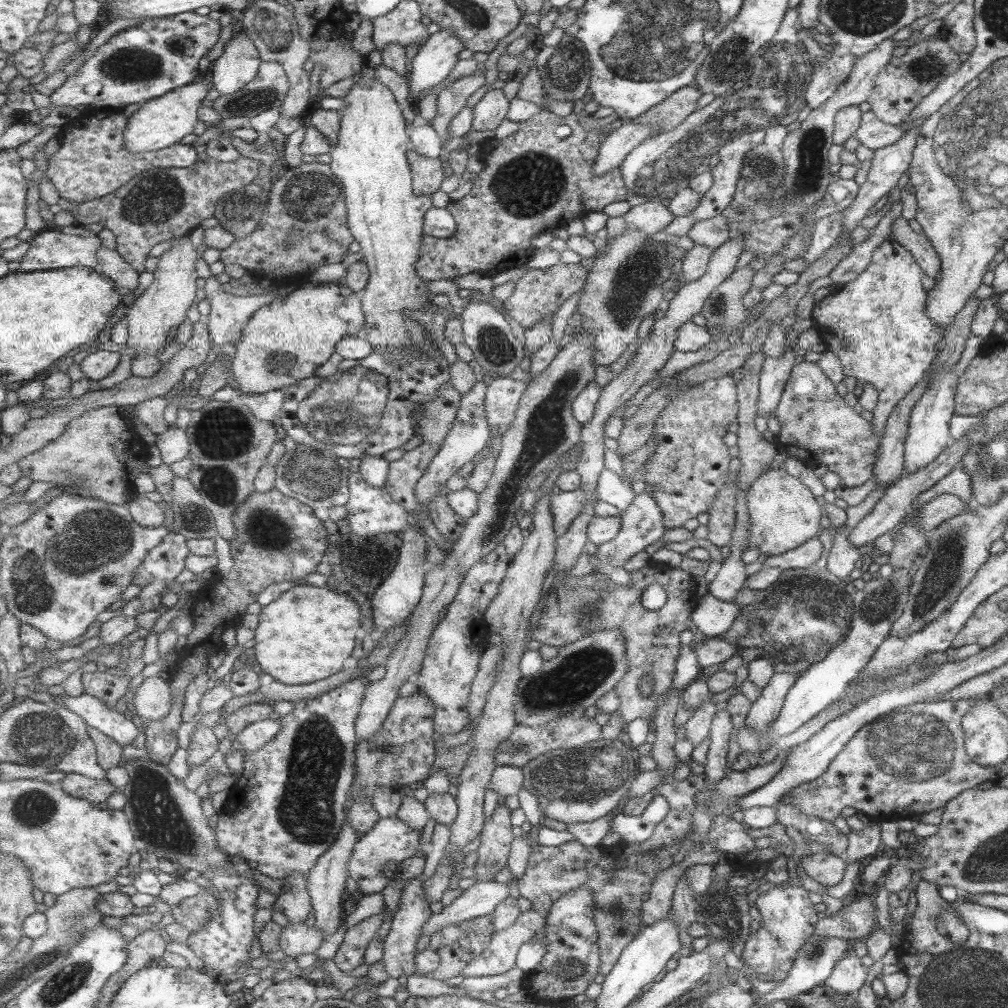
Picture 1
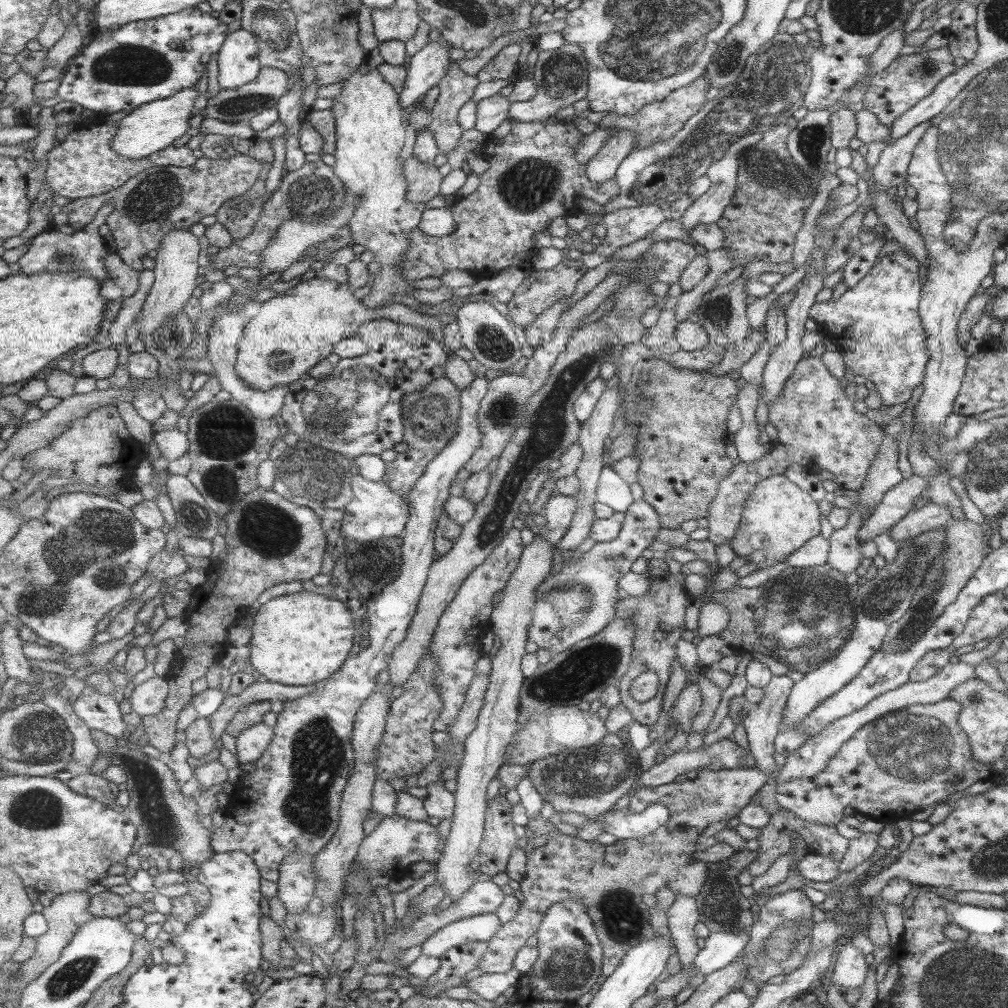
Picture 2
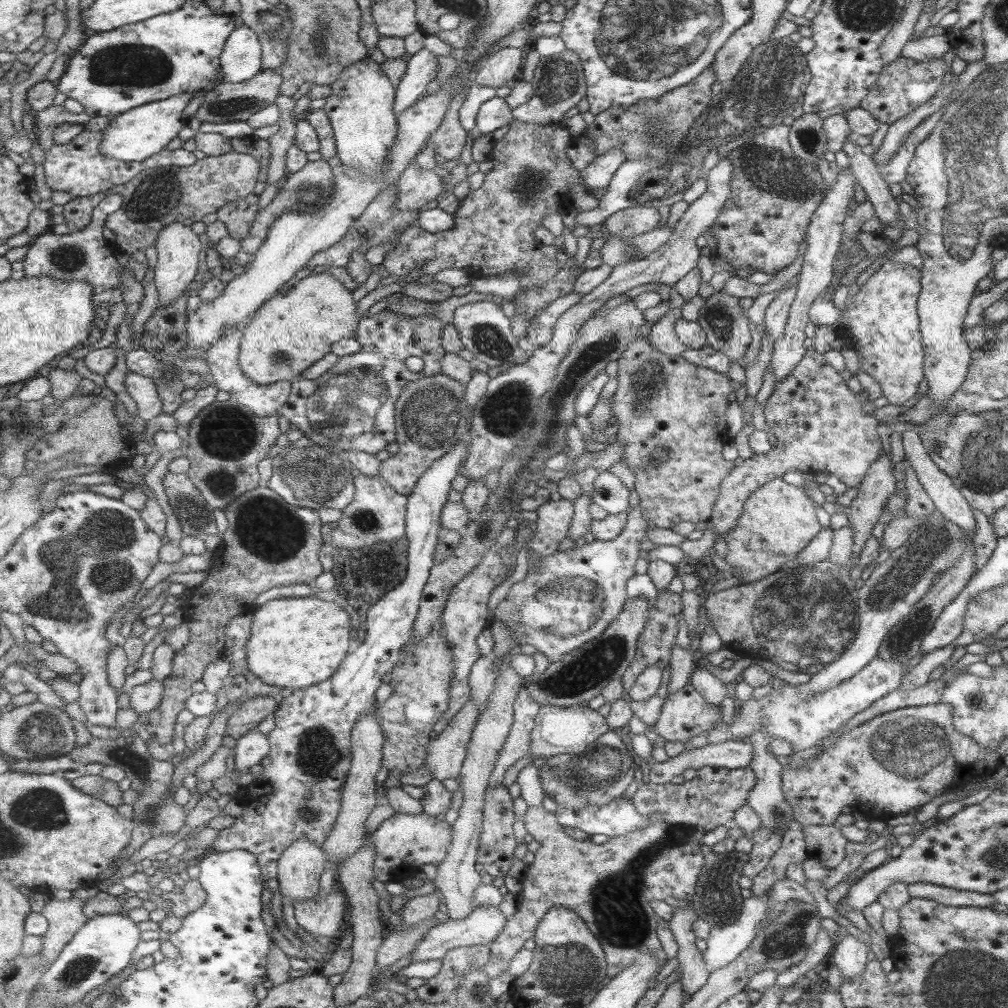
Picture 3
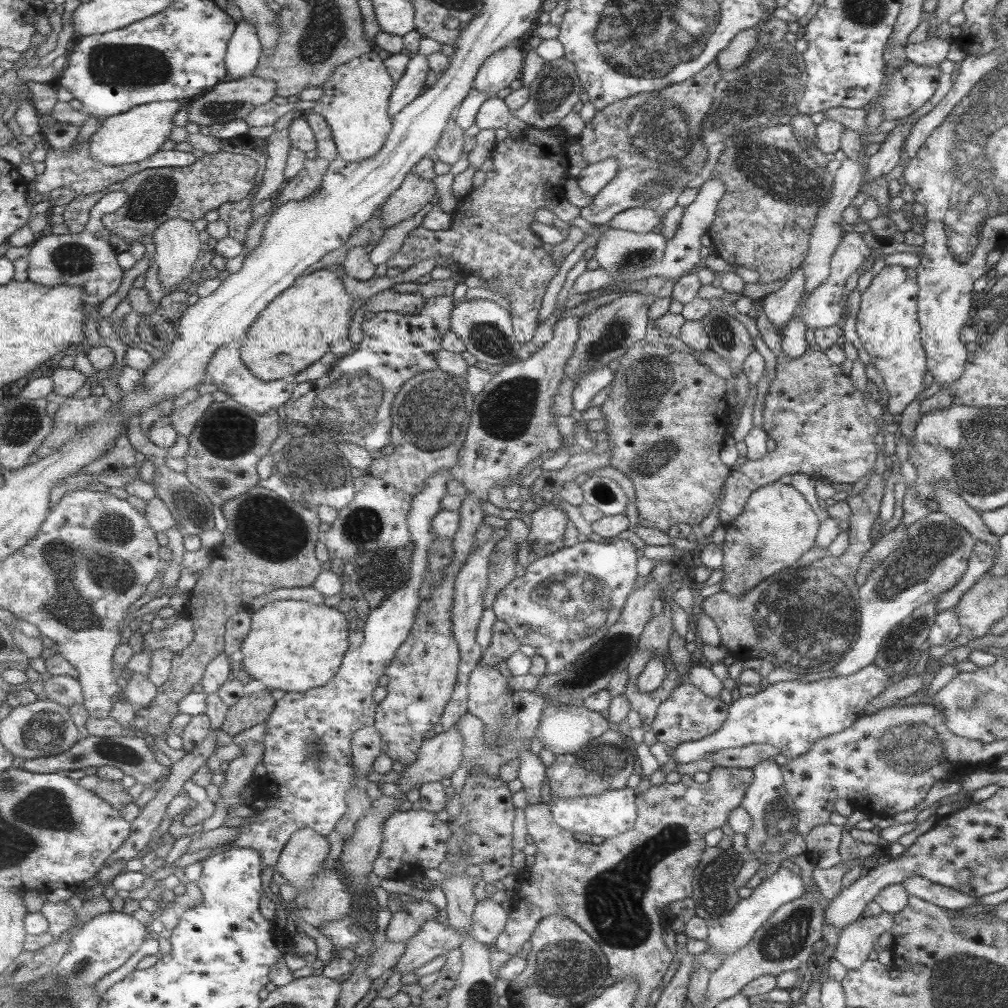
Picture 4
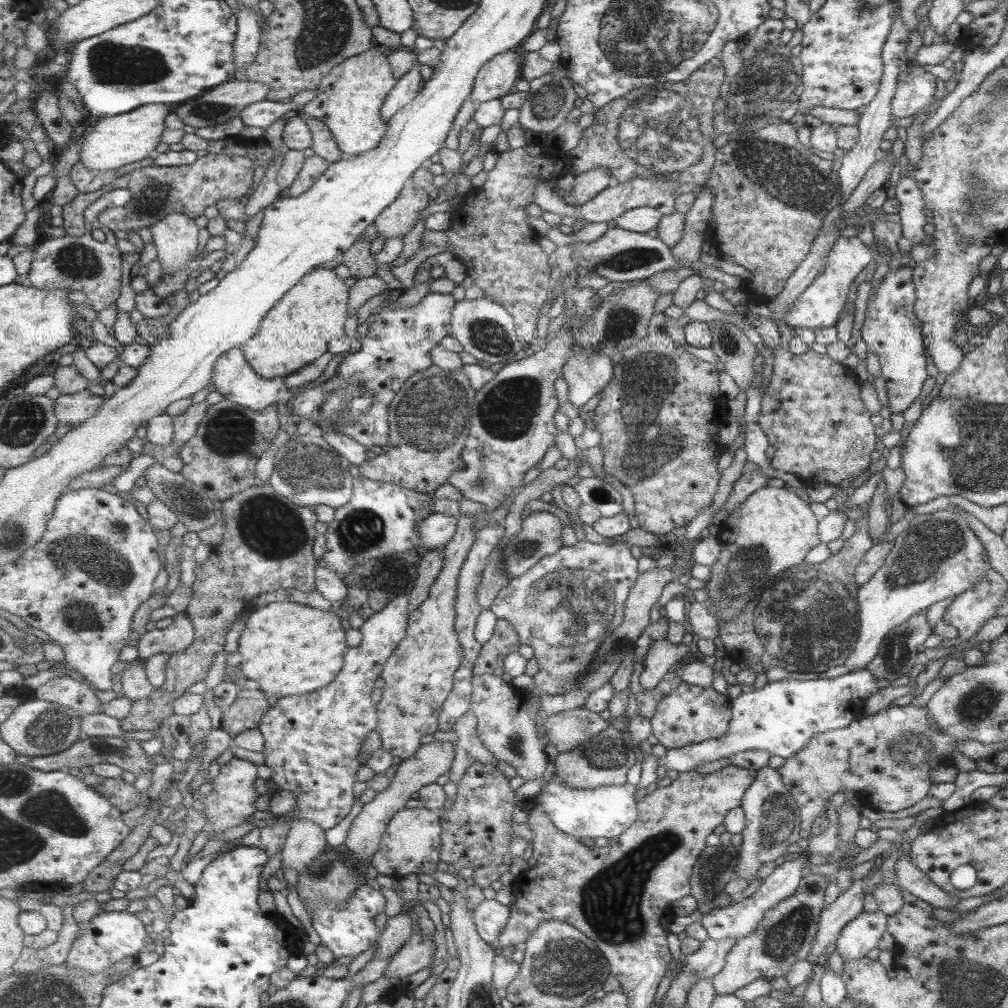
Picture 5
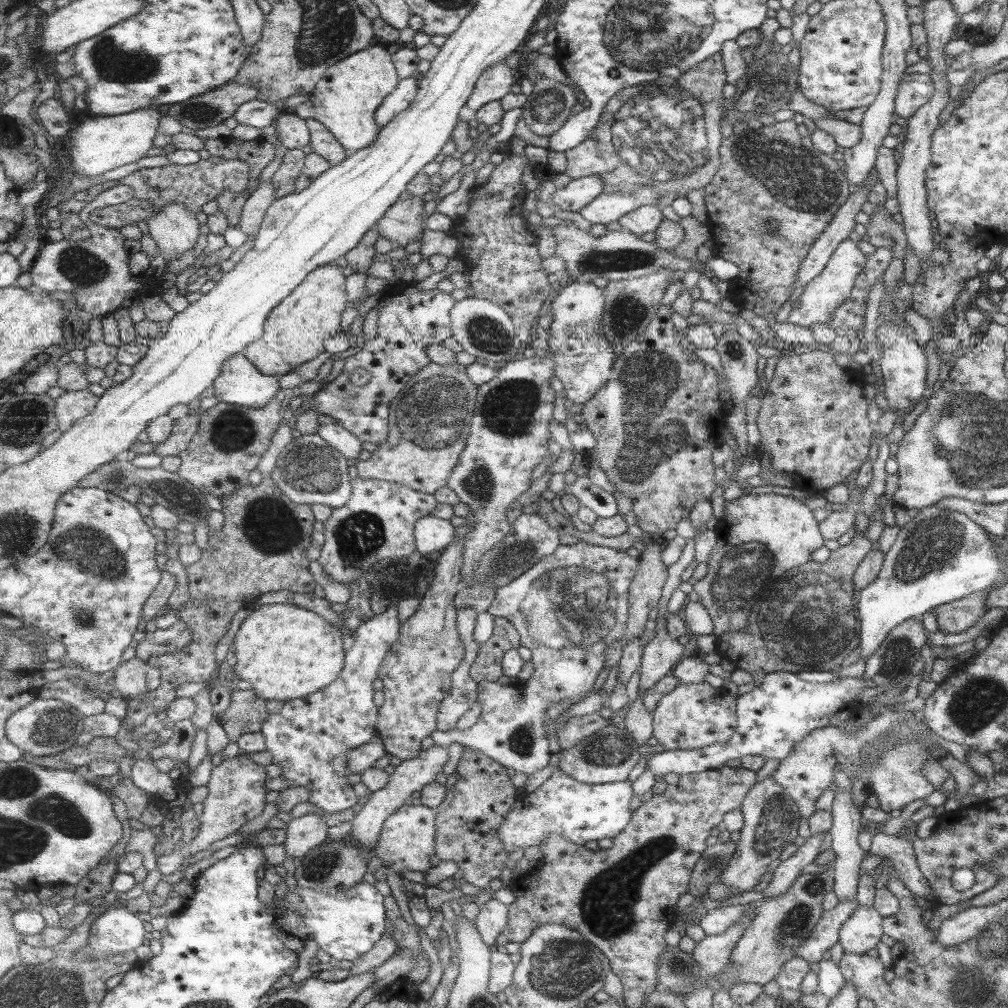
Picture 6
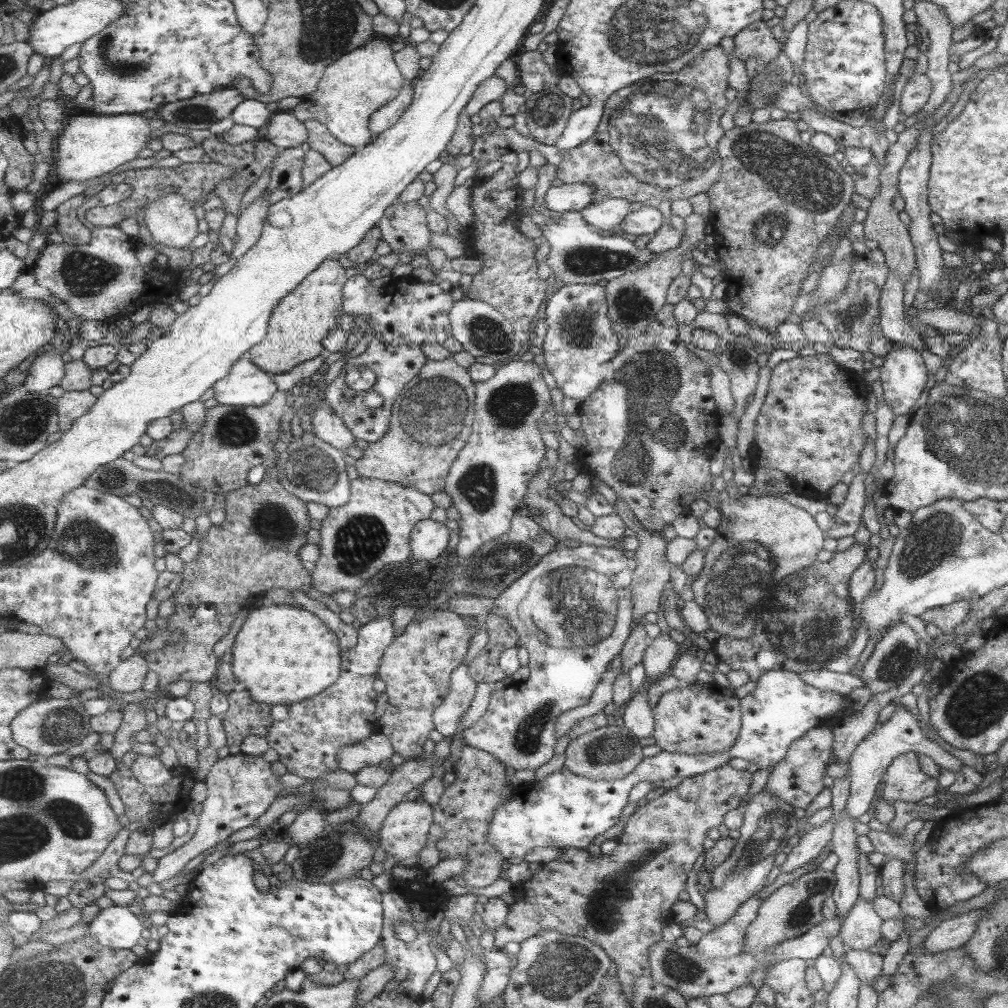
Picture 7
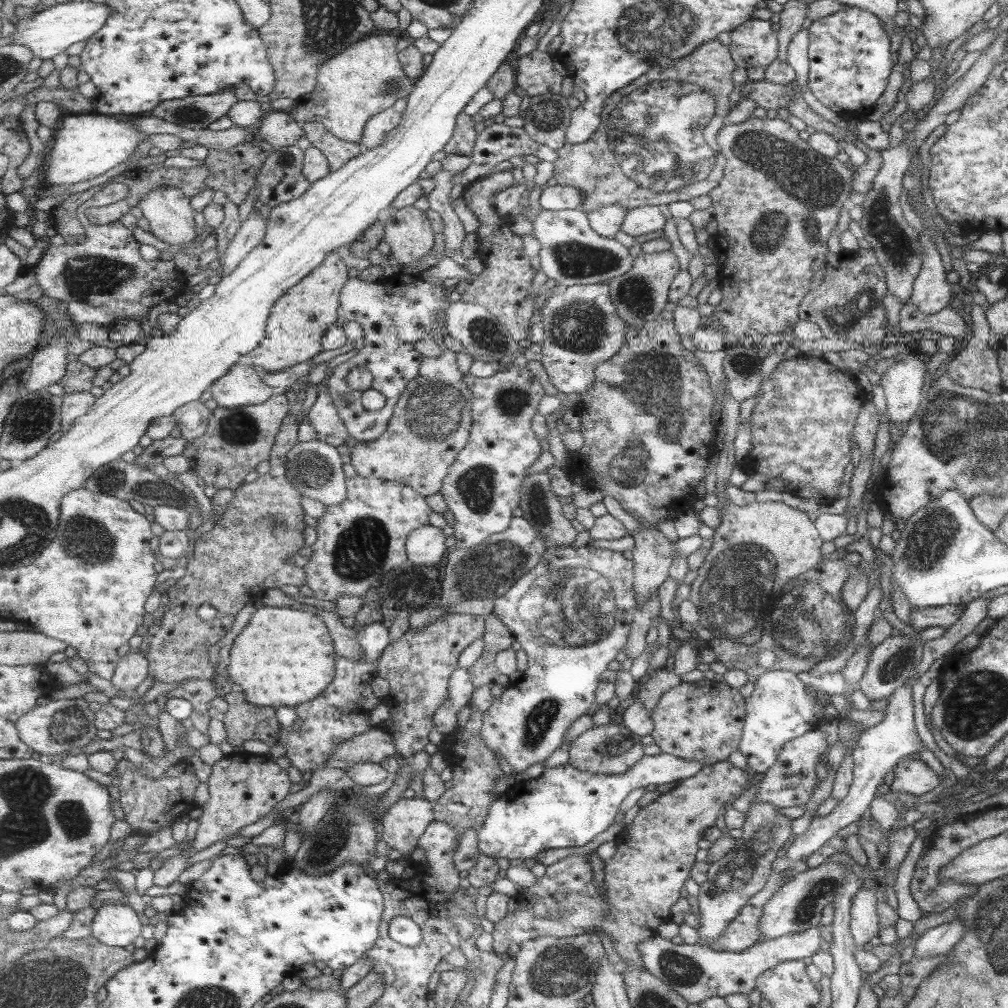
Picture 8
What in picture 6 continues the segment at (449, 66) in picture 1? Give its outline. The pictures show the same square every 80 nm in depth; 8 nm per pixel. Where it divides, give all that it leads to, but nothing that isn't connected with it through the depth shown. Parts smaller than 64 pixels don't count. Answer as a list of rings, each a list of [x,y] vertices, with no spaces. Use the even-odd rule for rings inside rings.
[[[412,76],[402,80],[397,90],[389,95],[377,109],[376,123],[382,127],[395,120],[402,112],[412,106],[420,90],[420,76]]]

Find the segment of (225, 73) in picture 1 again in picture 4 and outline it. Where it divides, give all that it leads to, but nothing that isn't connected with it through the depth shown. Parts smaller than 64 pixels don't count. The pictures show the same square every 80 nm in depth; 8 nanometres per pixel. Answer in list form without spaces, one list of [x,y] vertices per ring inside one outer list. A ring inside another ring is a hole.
[[[242,18],[236,28],[228,48],[226,63],[229,69],[229,79],[242,79],[251,75],[263,56],[262,45],[258,28],[255,24]]]

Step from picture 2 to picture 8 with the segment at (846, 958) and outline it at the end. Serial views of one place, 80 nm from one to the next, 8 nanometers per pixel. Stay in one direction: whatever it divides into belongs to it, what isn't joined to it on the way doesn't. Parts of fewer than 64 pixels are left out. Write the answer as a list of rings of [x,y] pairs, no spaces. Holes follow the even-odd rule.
[[[880,886],[868,889],[860,888],[852,896],[850,904],[849,931],[856,949],[866,944],[872,936],[879,934],[880,922],[875,892]]]

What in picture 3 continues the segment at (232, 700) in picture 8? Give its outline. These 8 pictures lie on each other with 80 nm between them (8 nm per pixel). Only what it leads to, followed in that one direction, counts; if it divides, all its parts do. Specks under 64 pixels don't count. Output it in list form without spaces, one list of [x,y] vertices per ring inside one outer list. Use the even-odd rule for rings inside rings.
[[[259,696],[251,698],[245,704],[241,704],[233,716],[229,718],[226,734],[239,740],[262,724],[267,717],[275,714],[280,704],[271,696]]]

